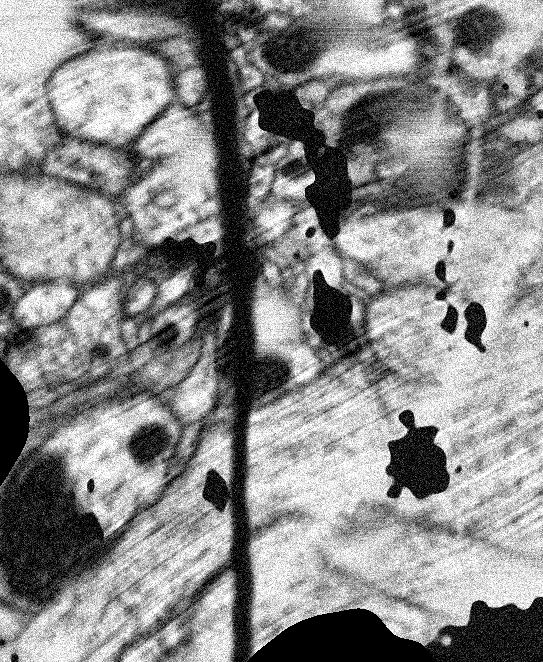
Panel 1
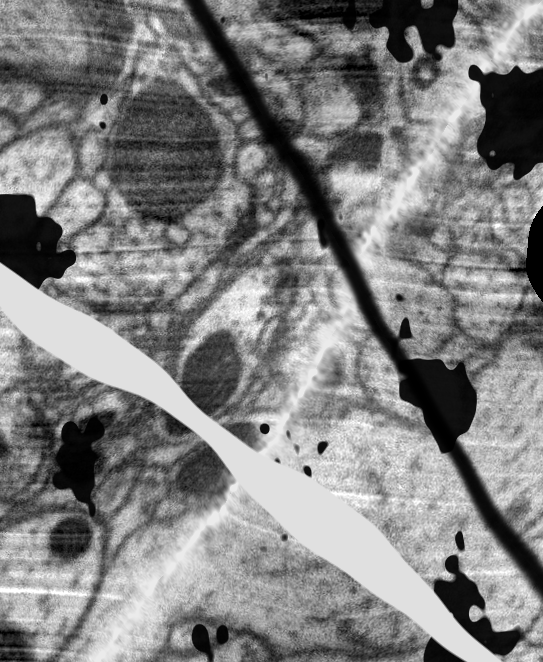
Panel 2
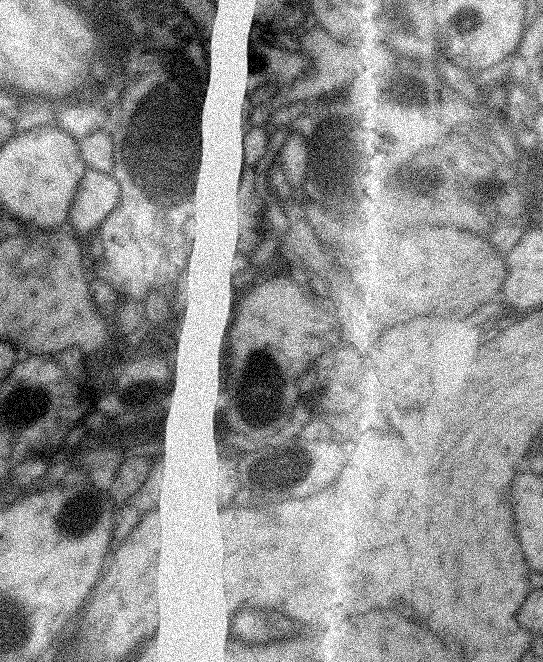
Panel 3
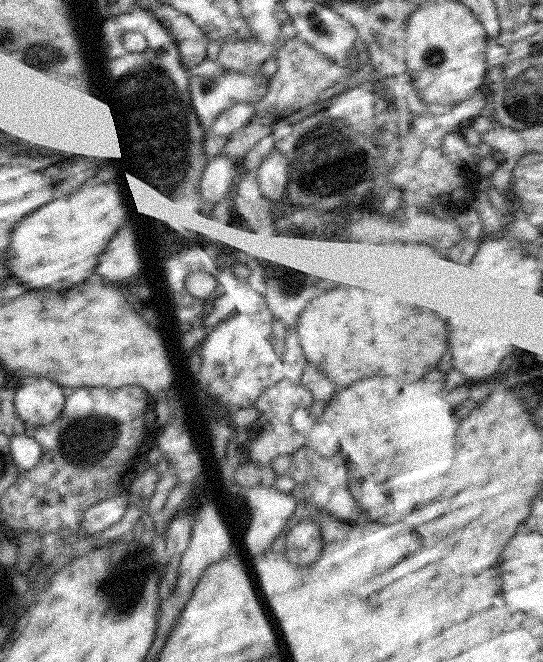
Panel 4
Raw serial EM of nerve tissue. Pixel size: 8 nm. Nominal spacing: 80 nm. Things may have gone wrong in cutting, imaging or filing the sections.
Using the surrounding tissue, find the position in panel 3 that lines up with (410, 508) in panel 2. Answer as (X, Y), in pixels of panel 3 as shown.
(416, 514)

